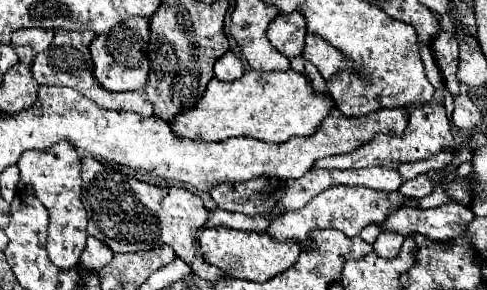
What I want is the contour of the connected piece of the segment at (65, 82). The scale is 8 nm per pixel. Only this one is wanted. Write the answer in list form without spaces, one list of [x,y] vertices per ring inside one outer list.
[[[65,28],[55,30],[55,38],[51,46],[45,52],[39,52],[35,62],[31,64],[33,78],[45,86],[69,86],[73,90],[79,90],[79,94],[83,94],[85,98],[93,100],[97,106],[103,106],[107,110],[131,110],[143,116],[153,116],[153,104],[141,92],[123,92],[123,94],[107,92],[95,82],[95,78],[91,78],[91,56],[87,46],[91,44],[93,38],[95,38],[93,30],[83,30],[83,32],[65,30]]]

